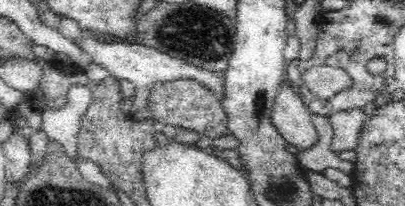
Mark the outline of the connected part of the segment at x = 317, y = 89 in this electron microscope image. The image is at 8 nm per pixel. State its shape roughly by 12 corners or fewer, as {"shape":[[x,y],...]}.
{"shape":[[314,67],[304,72],[304,84],[326,100],[347,89],[341,68]]}

